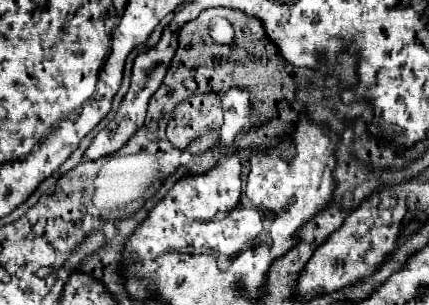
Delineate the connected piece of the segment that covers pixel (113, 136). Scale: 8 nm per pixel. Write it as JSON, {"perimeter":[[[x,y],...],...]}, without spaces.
{"perimeter":[[[171,31],[169,35],[161,35],[161,41],[153,49],[137,55],[135,65],[133,65],[133,77],[131,77],[133,87],[123,97],[113,121],[103,131],[99,131],[95,135],[95,139],[91,141],[91,145],[85,151],[85,159],[95,161],[95,159],[101,159],[105,155],[111,155],[111,153],[119,151],[129,141],[129,137],[143,125],[145,113],[147,113],[147,103],[149,103],[151,95],[159,89],[159,85],[161,85],[161,81],[163,81],[163,77],[165,77],[165,73],[167,73],[167,69],[171,65],[175,49],[177,49],[177,35],[175,35],[175,31]]]}

